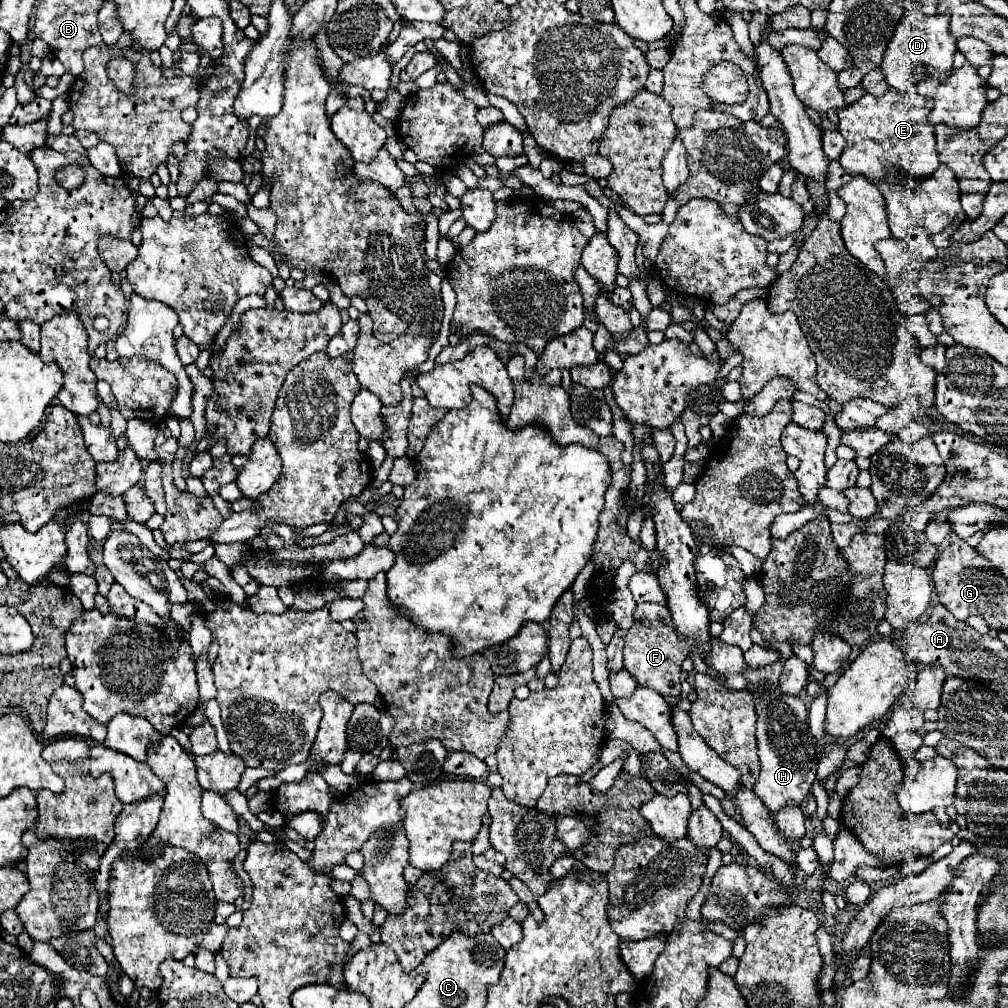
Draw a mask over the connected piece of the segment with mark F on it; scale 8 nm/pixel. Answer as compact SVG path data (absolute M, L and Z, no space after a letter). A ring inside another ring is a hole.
M655 602L637 604L633 612L633 626L627 630L625 648L623 648L623 666L625 670L641 684L647 686L661 696L679 696L681 692L681 662L689 654L689 646L681 642L675 634L671 614L665 606Z

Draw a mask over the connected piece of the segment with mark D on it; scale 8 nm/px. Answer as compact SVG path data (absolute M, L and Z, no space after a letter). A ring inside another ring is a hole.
M919 10L905 12L899 20L899 26L893 38L887 44L881 70L889 88L899 92L911 92L911 70L917 66L931 66L939 72L949 72L953 68L953 56L957 52L957 40L949 34L949 14L933 14L925 16Z

